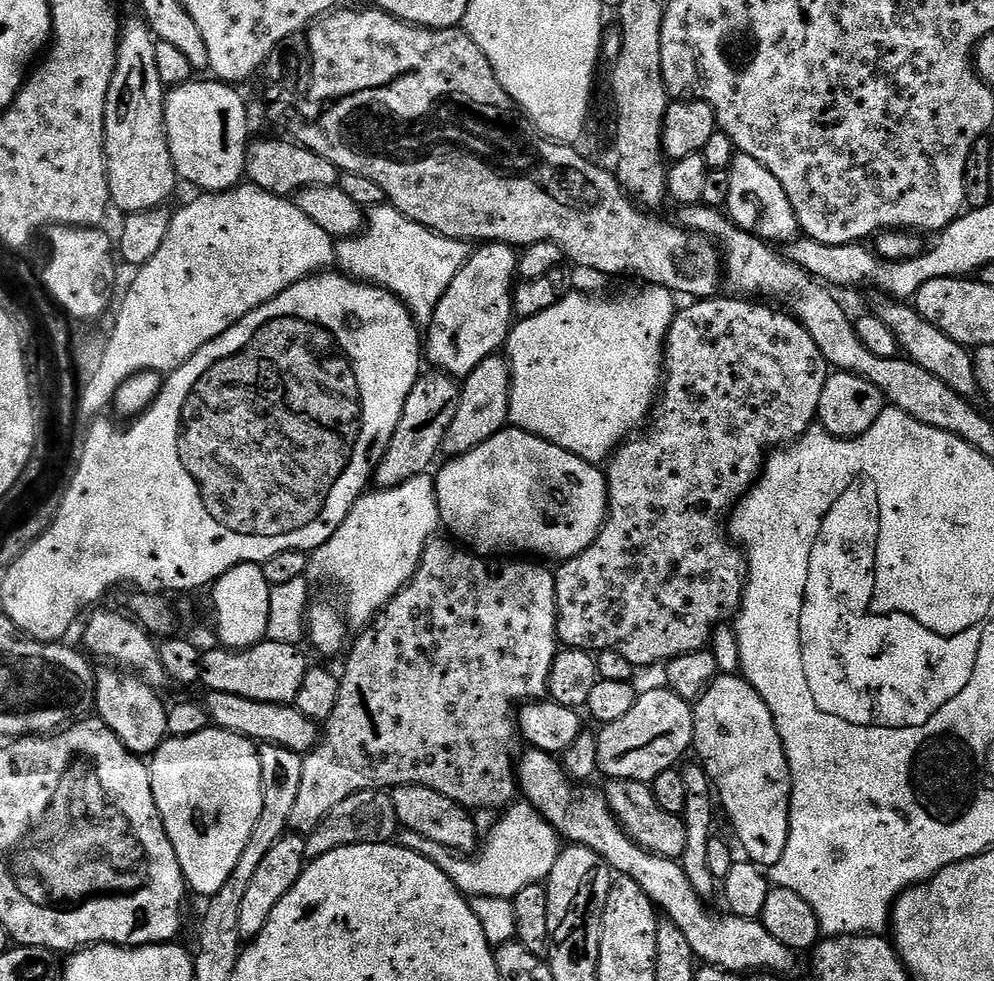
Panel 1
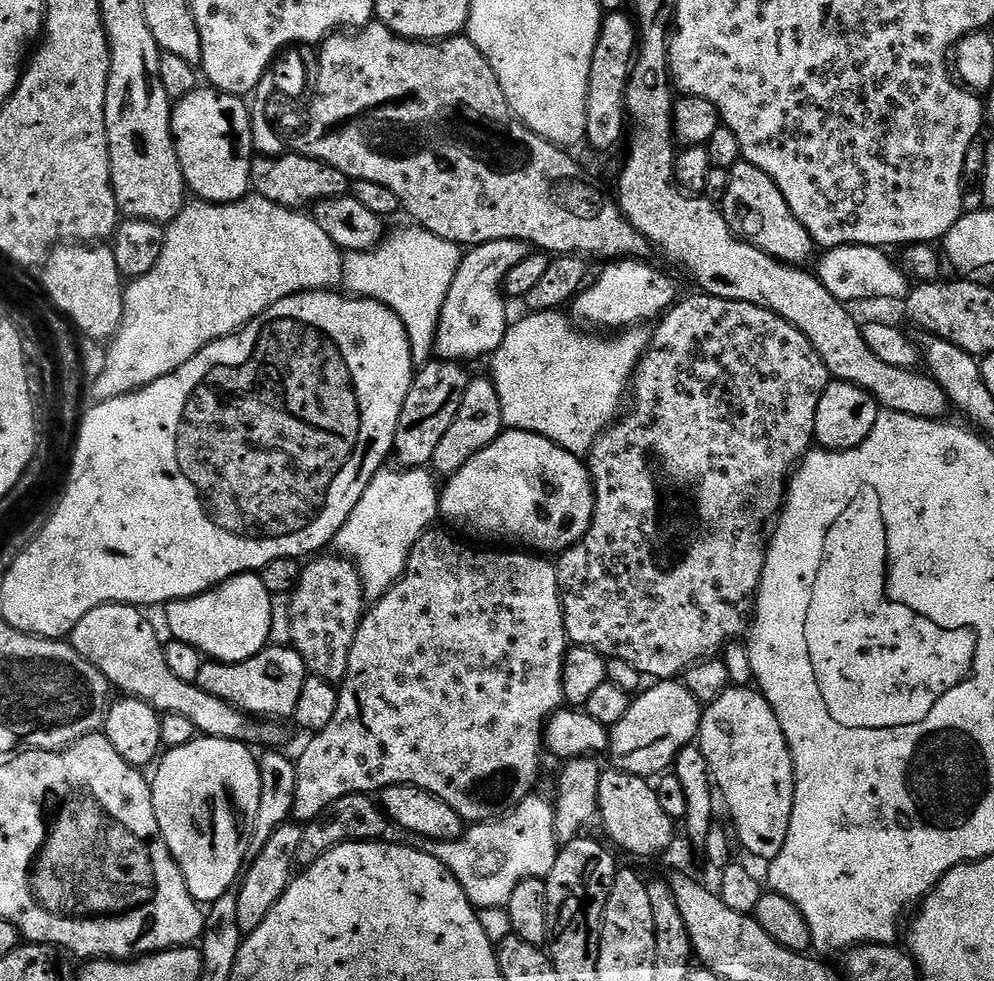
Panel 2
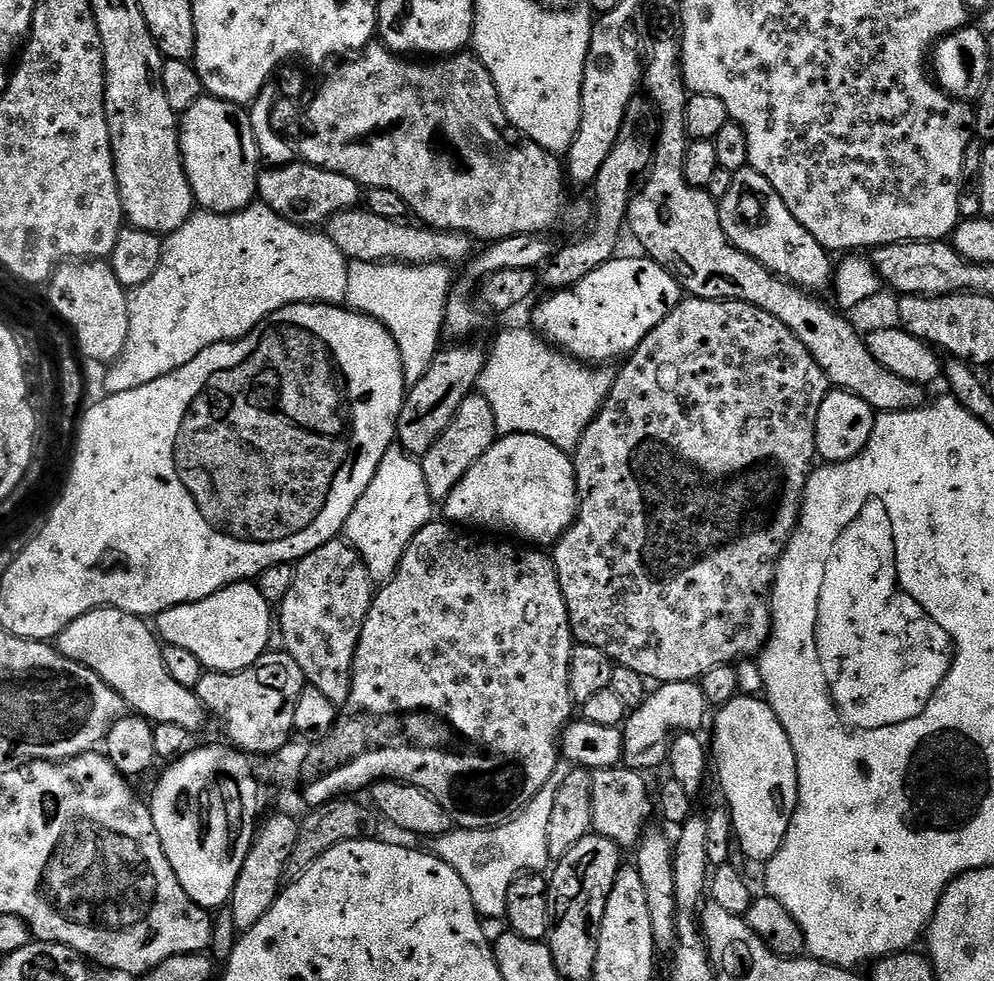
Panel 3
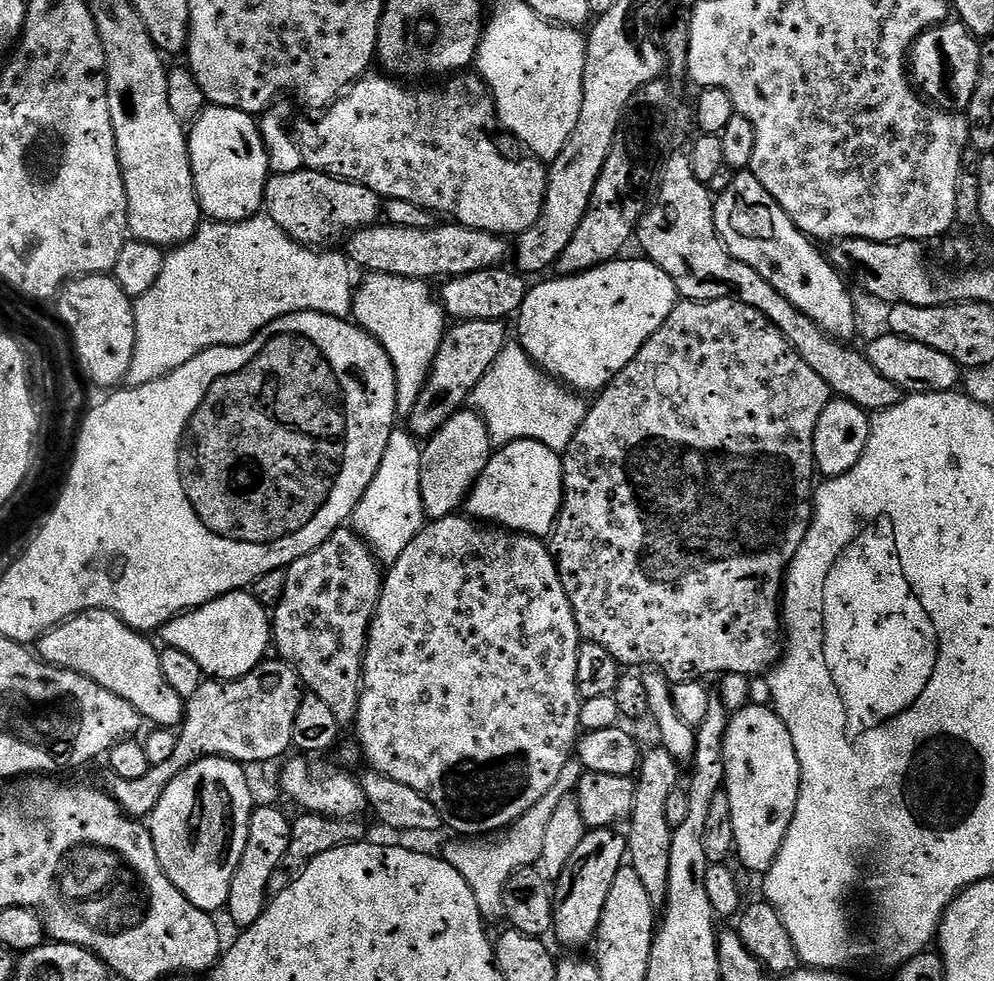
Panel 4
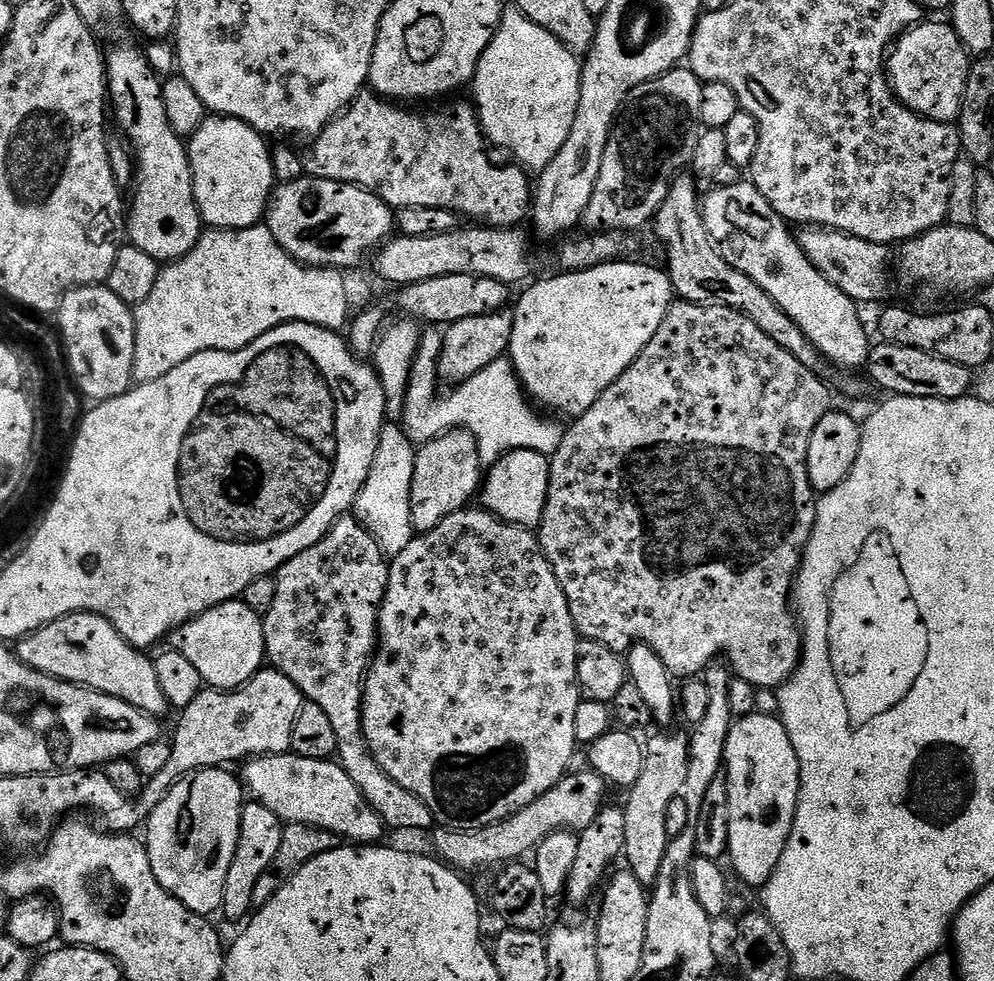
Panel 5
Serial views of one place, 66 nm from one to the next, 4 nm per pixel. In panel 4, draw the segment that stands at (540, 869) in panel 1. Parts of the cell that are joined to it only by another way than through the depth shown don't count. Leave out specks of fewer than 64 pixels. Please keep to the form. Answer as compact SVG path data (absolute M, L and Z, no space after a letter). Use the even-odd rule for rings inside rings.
M579 759L568 760L566 766L562 766L562 774L558 774L558 782L554 782L554 786L550 786L550 790L546 794L542 794L538 803L526 814L522 814L522 818L515 820L507 830L501 831L491 838L452 838L456 840L450 841L445 846L444 852L442 851L442 859L450 866L454 866L454 870L458 870L458 874L462 874L466 886L470 886L470 890L474 894L474 902L478 902L480 916L485 922L504 920L506 882L518 870L533 867L539 861L542 854L542 841L546 834L546 822L550 822L550 817L554 815L558 802L562 802L564 796L573 795L574 789L583 778L585 771L586 769Z

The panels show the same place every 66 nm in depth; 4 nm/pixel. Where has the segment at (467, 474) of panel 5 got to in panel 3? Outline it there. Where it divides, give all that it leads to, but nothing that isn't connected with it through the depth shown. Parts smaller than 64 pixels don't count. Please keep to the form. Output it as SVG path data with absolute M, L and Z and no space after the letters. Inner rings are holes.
M479 394L467 396L462 402L462 406L458 406L458 414L454 414L450 426L446 426L442 438L438 438L438 442L434 442L434 446L430 446L430 450L420 460L426 478L426 490L432 495L433 501L443 502L450 494L450 490L454 490L454 486L458 486L458 482L464 477L466 470L470 470L470 466L474 466L474 462L478 462L478 458L482 458L482 454L486 454L486 450L490 450L490 446L496 443L497 439L494 410L490 410L490 402L486 402L486 398Z

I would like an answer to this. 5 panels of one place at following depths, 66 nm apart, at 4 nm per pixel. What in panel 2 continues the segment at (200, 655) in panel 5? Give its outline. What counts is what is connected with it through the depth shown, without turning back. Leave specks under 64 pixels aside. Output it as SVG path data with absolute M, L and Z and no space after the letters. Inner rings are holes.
M244 572L240 576L231 576L223 580L215 588L189 600L171 601L163 609L164 620L168 623L168 636L178 642L186 642L197 648L208 660L218 660L222 664L246 662L246 658L254 658L264 648L269 647L272 636L272 604L274 597L262 586L262 578L255 572Z

